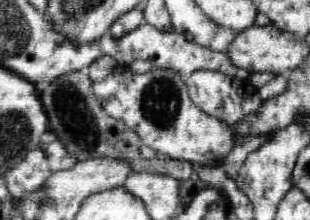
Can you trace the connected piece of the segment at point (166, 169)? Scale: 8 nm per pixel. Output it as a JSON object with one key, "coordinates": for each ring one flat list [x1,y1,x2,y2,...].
{"coordinates":[[86,67,53,80,41,92,41,102,49,121,48,128,63,143,67,152,71,152,79,162,93,158,121,159,131,167,132,173,166,175,178,178,180,182,193,176,191,162,171,159,151,149,123,121,109,117,91,90,91,84]]}

